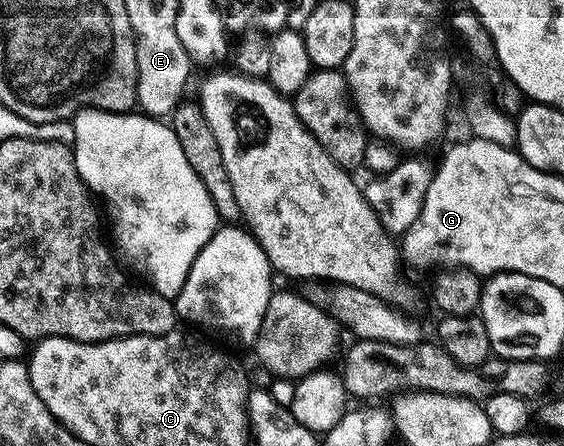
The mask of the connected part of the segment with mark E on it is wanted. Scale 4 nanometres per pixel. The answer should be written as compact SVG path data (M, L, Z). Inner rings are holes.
M175 26L169 32L145 32L136 38L133 73L137 76L135 101L138 109L149 118L166 119L184 97L183 89L191 78L191 70L193 71L192 60L185 48L181 48Z

